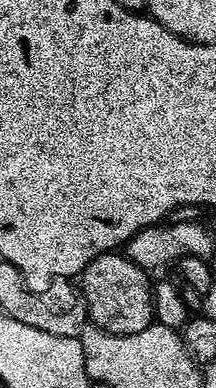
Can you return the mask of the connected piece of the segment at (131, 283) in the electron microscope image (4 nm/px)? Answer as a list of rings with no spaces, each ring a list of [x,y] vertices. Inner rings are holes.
[[[117,251],[97,256],[80,273],[80,289],[86,300],[89,323],[108,334],[140,334],[151,327],[154,319],[154,293],[147,269],[136,266]]]

